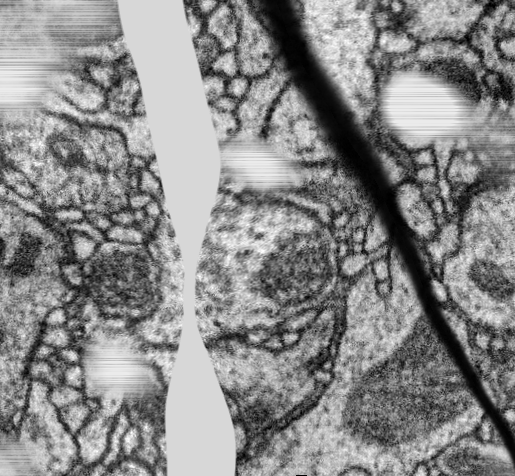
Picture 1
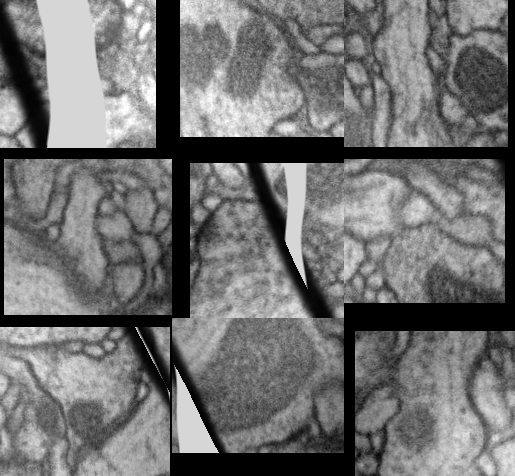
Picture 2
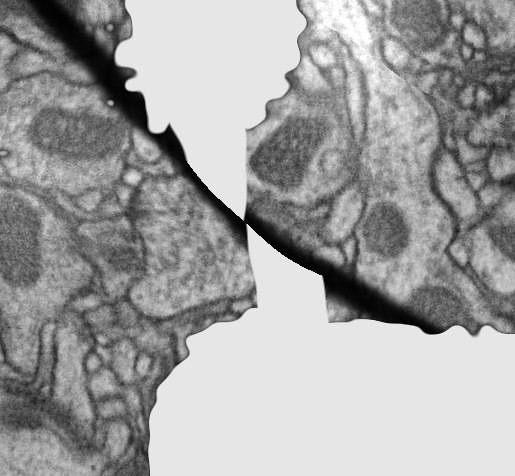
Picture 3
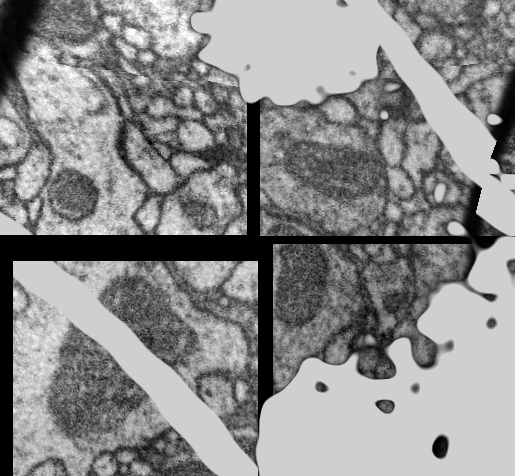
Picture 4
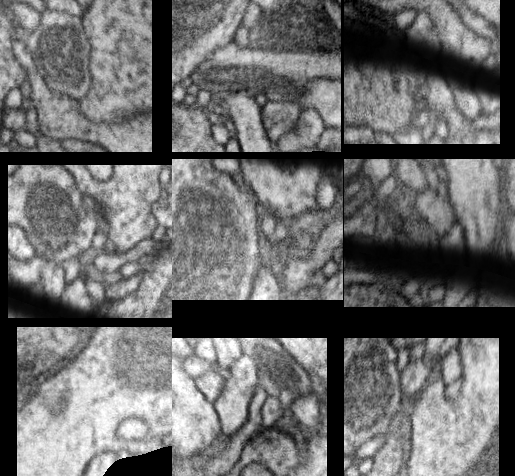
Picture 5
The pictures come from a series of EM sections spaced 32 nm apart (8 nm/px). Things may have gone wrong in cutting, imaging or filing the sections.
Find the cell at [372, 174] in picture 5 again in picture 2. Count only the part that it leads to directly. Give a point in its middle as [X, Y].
[132, 23]

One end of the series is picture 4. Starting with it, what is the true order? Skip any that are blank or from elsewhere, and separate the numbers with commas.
4, 3, 2, 1, 5

